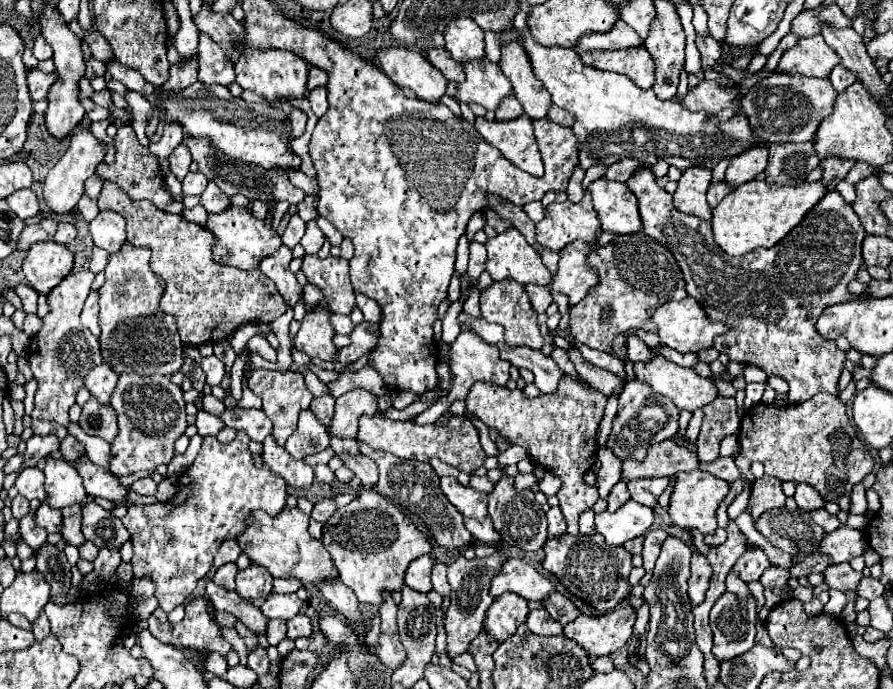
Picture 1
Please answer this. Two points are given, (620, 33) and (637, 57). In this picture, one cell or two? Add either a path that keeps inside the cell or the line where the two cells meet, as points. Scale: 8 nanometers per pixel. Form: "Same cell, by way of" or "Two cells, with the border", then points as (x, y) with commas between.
Two cells, with the border (580, 55), (583, 52), (587, 53), (593, 50), (622, 50), (625, 48), (634, 48), (643, 45)

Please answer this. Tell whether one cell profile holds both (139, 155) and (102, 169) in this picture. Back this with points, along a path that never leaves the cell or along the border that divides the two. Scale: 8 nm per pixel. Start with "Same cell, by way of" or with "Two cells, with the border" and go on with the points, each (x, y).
Same cell, by way of (122, 172)

